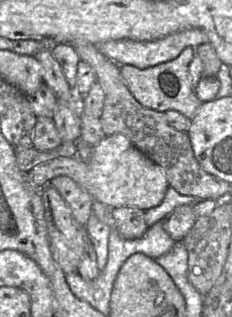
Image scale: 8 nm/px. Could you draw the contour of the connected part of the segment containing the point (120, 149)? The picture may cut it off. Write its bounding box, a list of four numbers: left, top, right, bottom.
[26,134,168,211]

